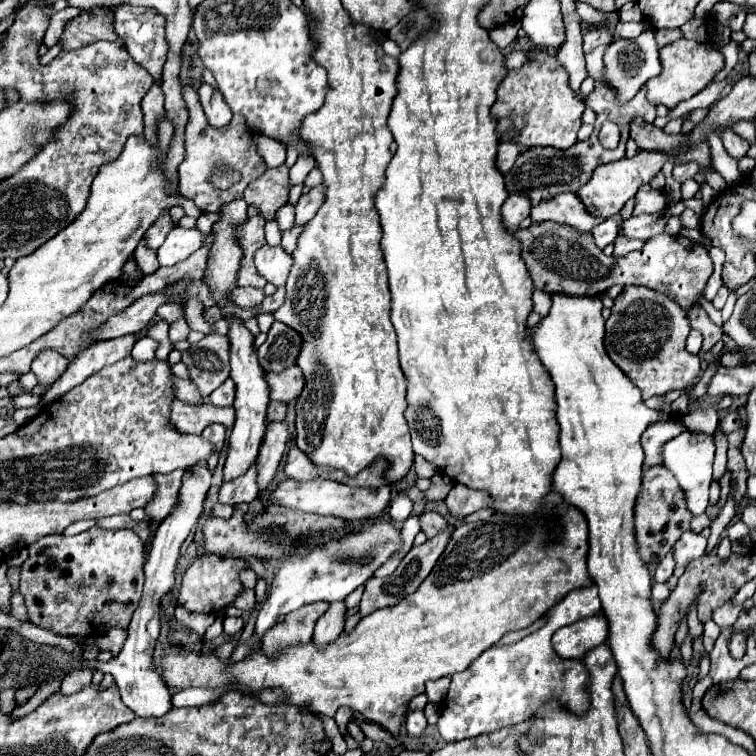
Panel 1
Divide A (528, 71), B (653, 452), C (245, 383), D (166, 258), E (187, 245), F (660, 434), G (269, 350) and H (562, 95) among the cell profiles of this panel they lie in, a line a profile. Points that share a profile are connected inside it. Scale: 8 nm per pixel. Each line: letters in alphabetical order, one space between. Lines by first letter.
A H
B F
C
D E
G

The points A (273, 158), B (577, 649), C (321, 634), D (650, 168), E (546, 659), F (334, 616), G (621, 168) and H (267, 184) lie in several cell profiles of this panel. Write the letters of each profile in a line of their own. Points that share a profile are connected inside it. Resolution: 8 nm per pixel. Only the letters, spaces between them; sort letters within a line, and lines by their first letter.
A
B
C F
D G
E
H

